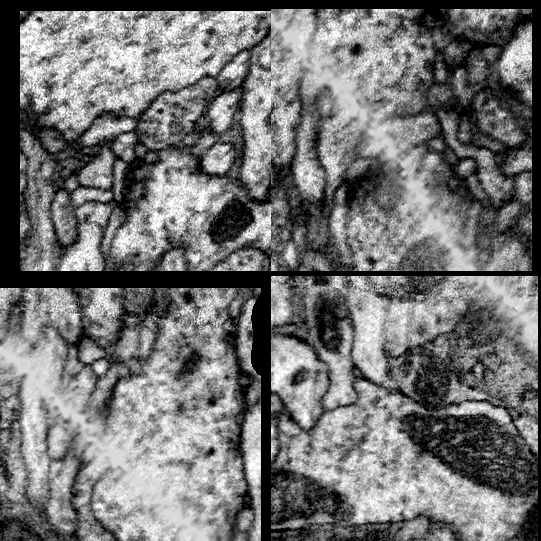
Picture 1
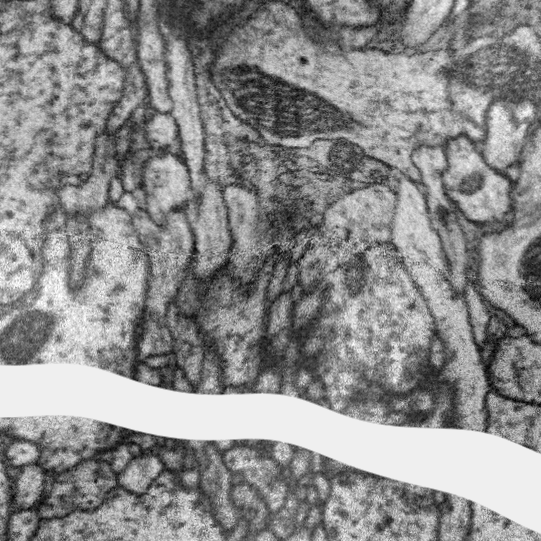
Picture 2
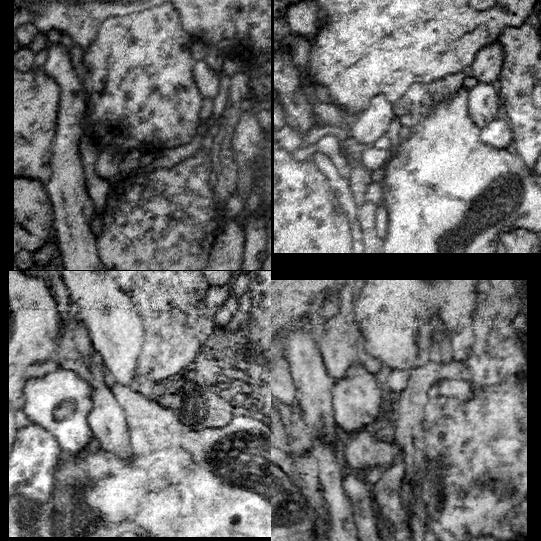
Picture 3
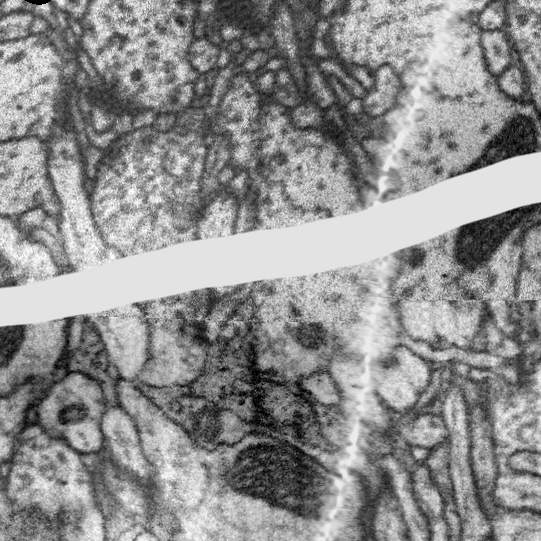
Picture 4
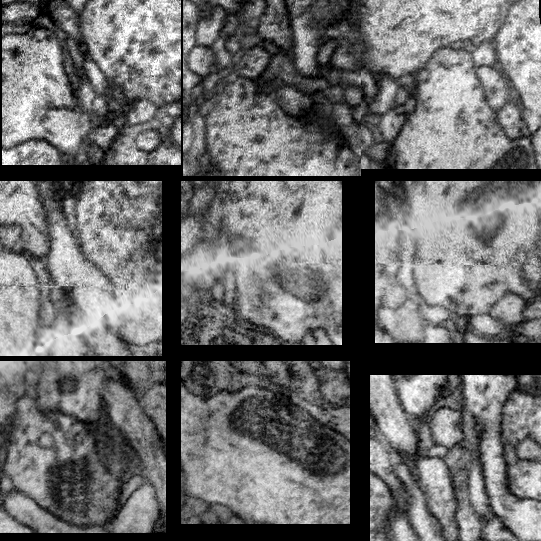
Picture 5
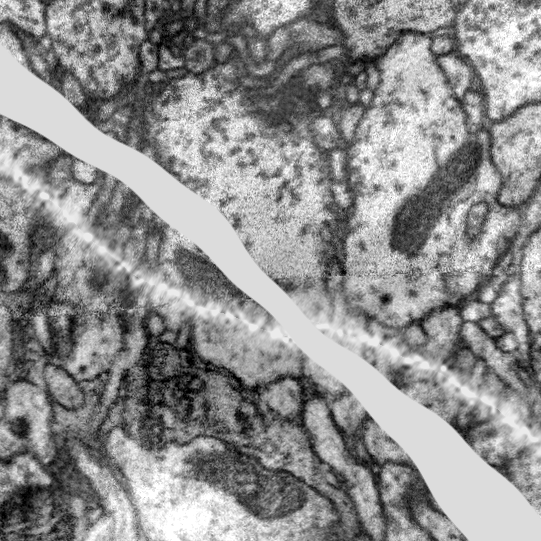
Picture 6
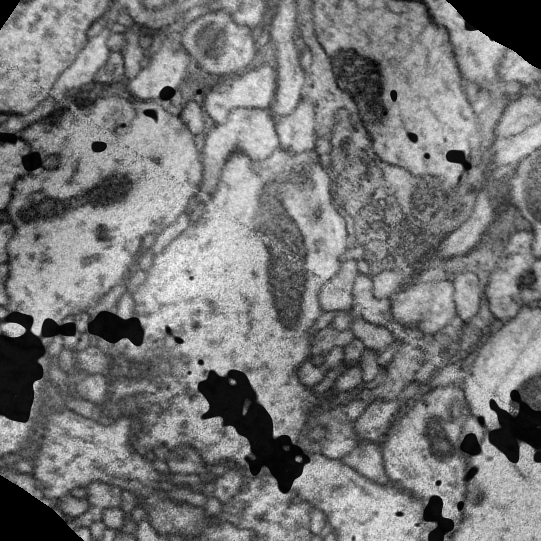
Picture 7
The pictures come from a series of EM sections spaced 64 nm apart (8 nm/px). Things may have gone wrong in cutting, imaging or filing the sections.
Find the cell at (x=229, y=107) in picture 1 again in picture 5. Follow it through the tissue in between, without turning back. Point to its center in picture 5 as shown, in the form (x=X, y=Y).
(x=495, y=87)

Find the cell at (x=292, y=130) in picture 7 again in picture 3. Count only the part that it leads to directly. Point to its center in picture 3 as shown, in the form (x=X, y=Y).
(x=277, y=381)

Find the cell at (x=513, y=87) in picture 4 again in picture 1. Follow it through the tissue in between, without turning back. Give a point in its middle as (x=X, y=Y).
(x=217, y=161)

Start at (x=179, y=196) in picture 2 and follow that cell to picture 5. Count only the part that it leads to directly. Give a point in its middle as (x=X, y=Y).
(x=418, y=394)

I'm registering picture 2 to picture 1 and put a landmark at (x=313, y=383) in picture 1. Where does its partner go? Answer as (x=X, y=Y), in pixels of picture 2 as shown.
(x=457, y=178)

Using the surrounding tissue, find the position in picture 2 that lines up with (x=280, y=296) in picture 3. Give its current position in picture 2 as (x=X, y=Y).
(x=230, y=282)

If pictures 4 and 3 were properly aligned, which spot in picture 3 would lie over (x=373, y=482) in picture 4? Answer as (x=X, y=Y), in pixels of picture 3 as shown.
(x=333, y=516)

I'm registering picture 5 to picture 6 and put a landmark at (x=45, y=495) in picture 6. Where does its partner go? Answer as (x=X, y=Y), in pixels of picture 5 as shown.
(x=89, y=459)

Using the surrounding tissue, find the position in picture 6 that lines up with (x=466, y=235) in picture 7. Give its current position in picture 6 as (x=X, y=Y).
(x=95, y=428)

